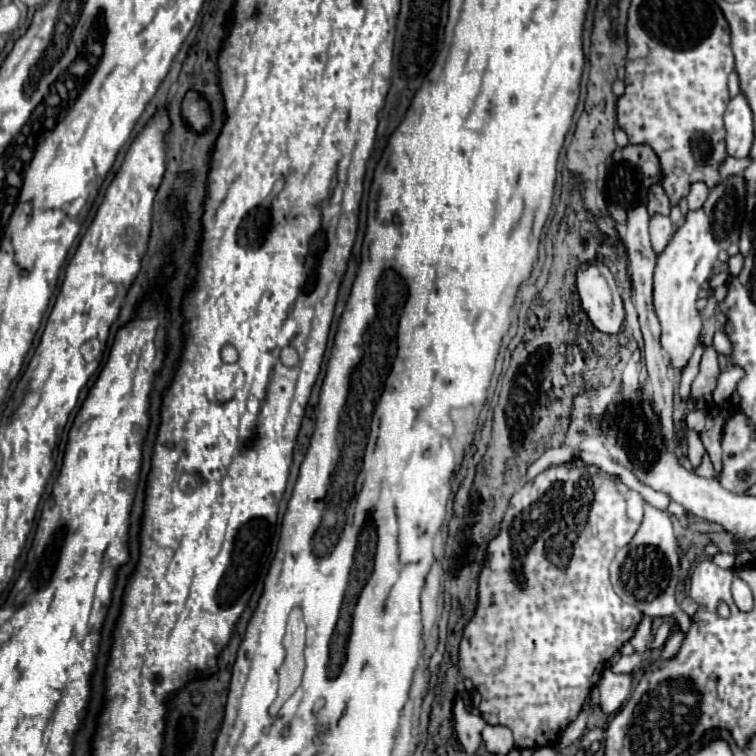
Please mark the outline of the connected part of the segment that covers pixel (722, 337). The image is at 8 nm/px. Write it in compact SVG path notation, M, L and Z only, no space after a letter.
M717 331L717 333L715 333L713 347L715 347L719 353L723 353L723 355L729 355L731 349L733 349L733 345L729 343L729 337L727 337L723 331Z

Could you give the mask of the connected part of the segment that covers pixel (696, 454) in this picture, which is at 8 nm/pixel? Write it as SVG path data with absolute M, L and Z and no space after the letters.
M689 431L687 433L687 449L689 449L689 461L693 467L697 467L701 463L701 457L705 453L705 447L703 447L703 441L701 441L701 435L697 431Z

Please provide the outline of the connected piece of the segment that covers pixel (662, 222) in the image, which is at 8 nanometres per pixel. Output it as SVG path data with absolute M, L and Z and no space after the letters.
M663 215L651 217L649 235L651 235L653 251L659 255L659 253L669 245L669 241L671 241L671 237L673 237L673 225L671 225L669 217L663 217Z

